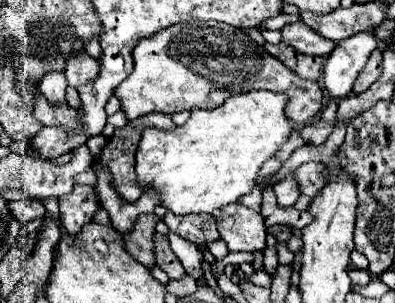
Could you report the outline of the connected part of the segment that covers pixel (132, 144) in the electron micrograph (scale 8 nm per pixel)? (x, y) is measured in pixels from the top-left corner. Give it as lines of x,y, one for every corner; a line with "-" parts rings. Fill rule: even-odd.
149,113
135,121
127,121
127,125
115,129
115,135
107,141
101,153
101,161
113,173
113,185
125,201
137,201
143,193
143,187
139,187
135,179
135,151
139,147
141,129
143,127
171,129
173,125
175,123
171,121
169,115

